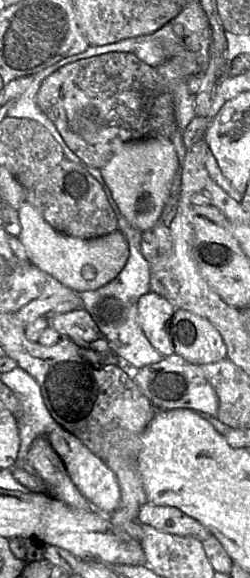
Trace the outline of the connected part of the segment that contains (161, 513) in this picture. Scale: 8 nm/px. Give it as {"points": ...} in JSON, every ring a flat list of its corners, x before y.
{"points":[[147,502,140,508,138,520,154,529,176,535,191,536,201,542,211,535,203,524,173,506]]}

